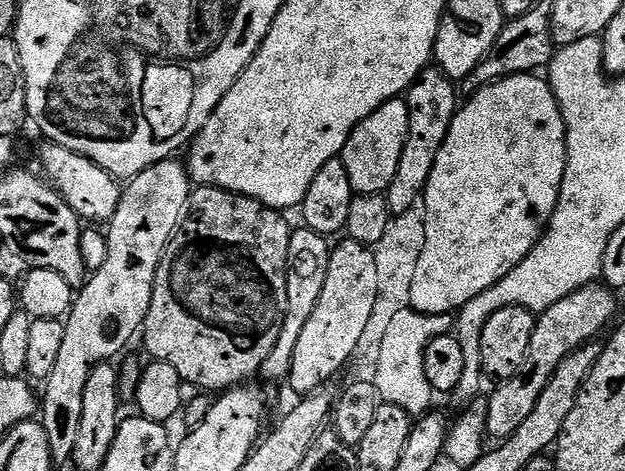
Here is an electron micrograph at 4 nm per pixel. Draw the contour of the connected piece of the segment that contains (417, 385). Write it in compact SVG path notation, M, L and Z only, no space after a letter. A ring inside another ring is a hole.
M412 309L399 312L392 319L392 325L384 331L384 341L380 343L380 360L376 363L373 380L379 399L396 404L396 408L404 408L404 412L412 416L427 413L433 407L430 405L436 399L436 392L432 384L428 384L428 376L424 376L424 352L433 338L450 334L451 330L451 315L421 314Z

